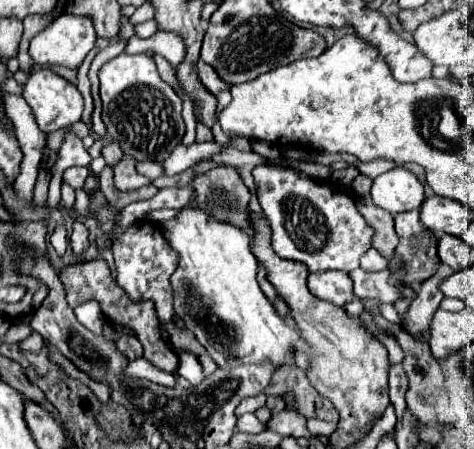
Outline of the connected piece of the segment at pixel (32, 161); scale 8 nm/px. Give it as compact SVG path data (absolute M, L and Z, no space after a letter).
M3 92L3 104L7 116L13 120L17 140L21 144L23 152L23 162L19 176L15 180L15 190L21 198L29 200L33 196L33 186L37 180L39 172L39 162L41 162L41 152L45 148L45 134L41 134L31 108L27 106L23 96Z

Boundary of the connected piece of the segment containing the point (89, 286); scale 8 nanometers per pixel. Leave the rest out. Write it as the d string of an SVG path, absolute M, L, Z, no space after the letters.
M97 258L97 260L91 260L91 262L77 262L77 264L71 264L71 266L65 266L61 270L63 276L63 284L65 284L65 290L67 290L67 302L69 306L77 308L81 306L83 302L87 300L95 300L99 302L101 306L101 312L105 314L105 318L113 324L119 324L123 328L129 328L143 344L143 358L149 360L153 366L157 366L159 370L165 370L165 372L173 372L177 370L179 362L177 362L177 352L167 346L161 338L161 332L159 332L159 318L155 314L155 306L151 300L143 300L143 302L133 302L127 292L111 278L111 272L109 272L109 266L105 264L105 260Z

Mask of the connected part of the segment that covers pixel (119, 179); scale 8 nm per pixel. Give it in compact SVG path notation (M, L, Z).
M125 154L117 164L113 164L117 190L127 192L127 190L137 190L137 188L141 188L141 186L151 184L149 178L141 176L141 174L135 170L135 164L137 164L137 160L135 160L133 156L127 156L127 154Z

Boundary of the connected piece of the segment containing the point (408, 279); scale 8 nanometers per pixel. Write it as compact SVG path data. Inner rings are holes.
M419 210L397 214L395 216L395 230L397 230L397 236L399 236L399 246L397 246L395 256L389 264L391 276L397 284L405 284L405 286L411 286L413 290L419 290L421 282L431 278L439 268L441 260L437 256L437 236L421 224Z

